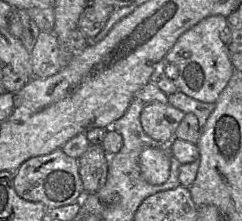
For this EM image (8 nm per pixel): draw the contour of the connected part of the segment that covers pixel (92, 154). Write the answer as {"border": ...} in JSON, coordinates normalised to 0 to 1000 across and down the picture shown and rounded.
{"border":[[[372,652],[322,719],[326,792],[351,873],[401,869],[438,824],[455,706],[417,652]]]}

